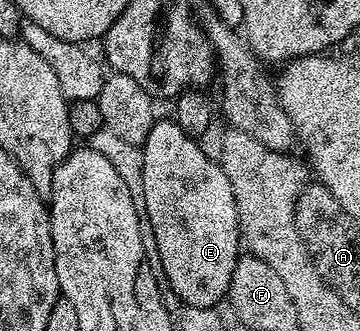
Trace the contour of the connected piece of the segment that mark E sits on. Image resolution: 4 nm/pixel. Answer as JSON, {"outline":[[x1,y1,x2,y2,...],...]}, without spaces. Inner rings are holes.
{"outline":[[174,120,162,122,155,121,152,132,148,132,145,142,142,143,140,149,142,151,142,175,144,176,144,204,146,212,145,221,148,223,148,230,152,233,152,241,156,244,156,248,160,248,160,264,164,264,164,276,166,277,165,285,172,291,176,292,179,303,183,307,191,306,192,308,215,309,219,304,218,301,225,299,230,292,232,284,232,272,236,268,240,257,240,243,242,242,242,232,238,228,238,213,236,212,236,196,232,196,232,184,228,180,228,176,224,176,221,165,217,161,214,162,208,155,202,151,201,141,197,137,186,134,177,125]]}

